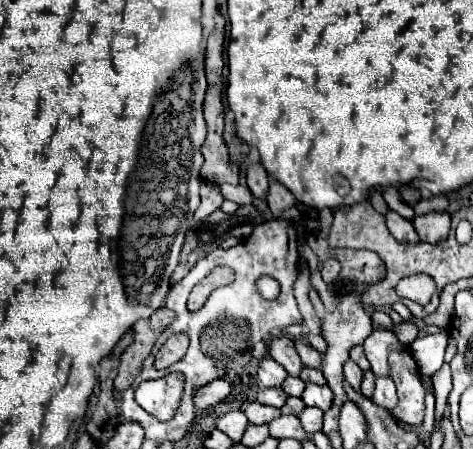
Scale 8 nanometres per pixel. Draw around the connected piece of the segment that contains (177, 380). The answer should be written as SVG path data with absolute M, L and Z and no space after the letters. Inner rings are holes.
M167 374L159 380L141 382L135 388L137 404L157 420L173 418L183 394L183 378L181 374Z

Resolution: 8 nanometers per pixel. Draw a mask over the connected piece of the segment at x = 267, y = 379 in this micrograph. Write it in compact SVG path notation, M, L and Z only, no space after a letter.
M263 358L261 364L259 364L259 370L257 370L257 378L263 386L267 388L273 388L273 386L281 386L281 382L287 378L287 372L285 368L281 368L273 358Z

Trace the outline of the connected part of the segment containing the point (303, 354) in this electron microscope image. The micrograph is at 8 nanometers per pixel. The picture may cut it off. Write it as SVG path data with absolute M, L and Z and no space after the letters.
M295 340L295 350L301 358L301 362L305 366L311 366L311 368L319 368L321 364L321 354L317 350L313 350L305 340Z

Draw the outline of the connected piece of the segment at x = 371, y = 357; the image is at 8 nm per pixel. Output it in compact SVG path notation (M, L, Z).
M375 326L373 334L365 340L365 356L371 362L373 374L389 374L387 356L397 348L403 348L403 344L395 338L395 334L391 330Z

